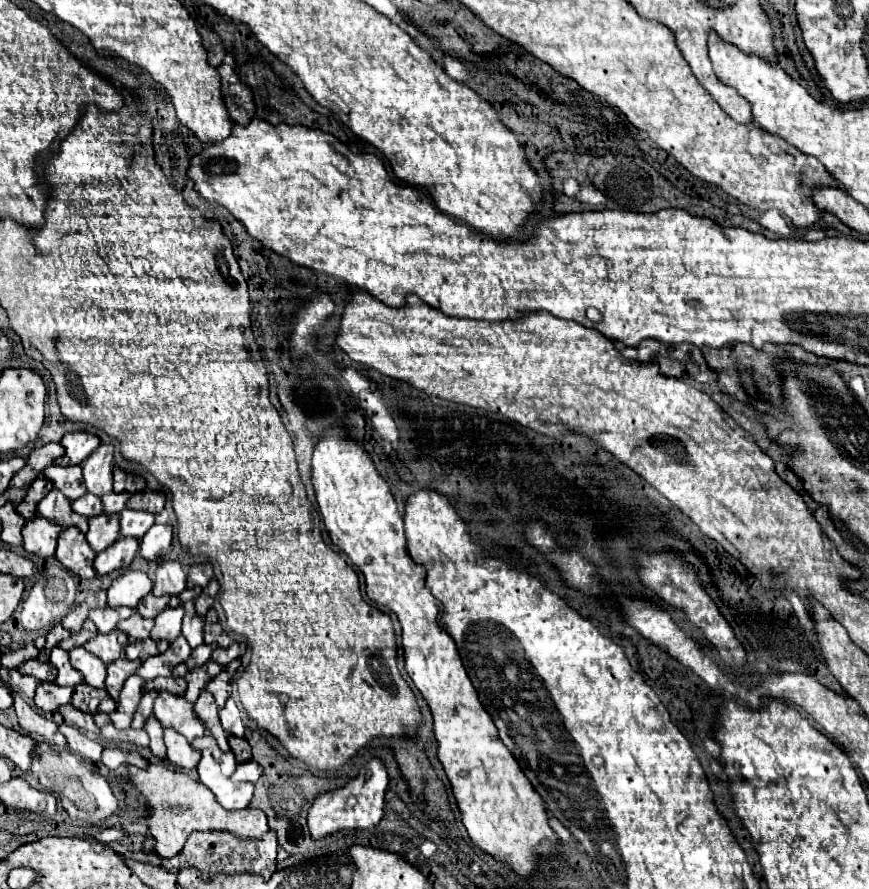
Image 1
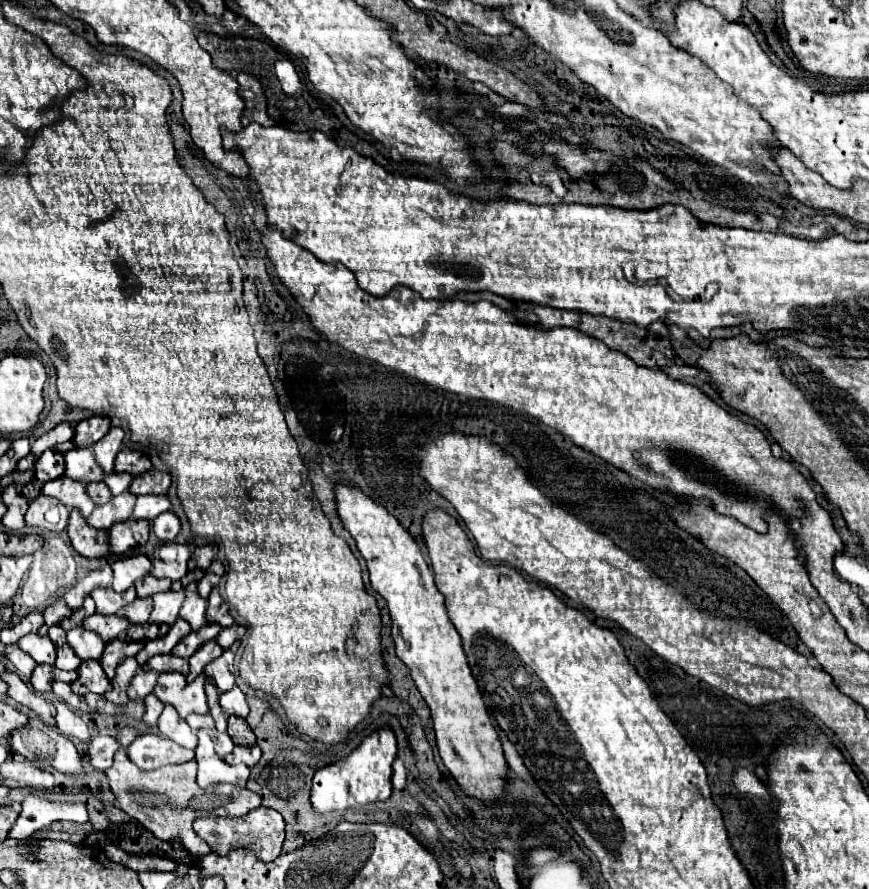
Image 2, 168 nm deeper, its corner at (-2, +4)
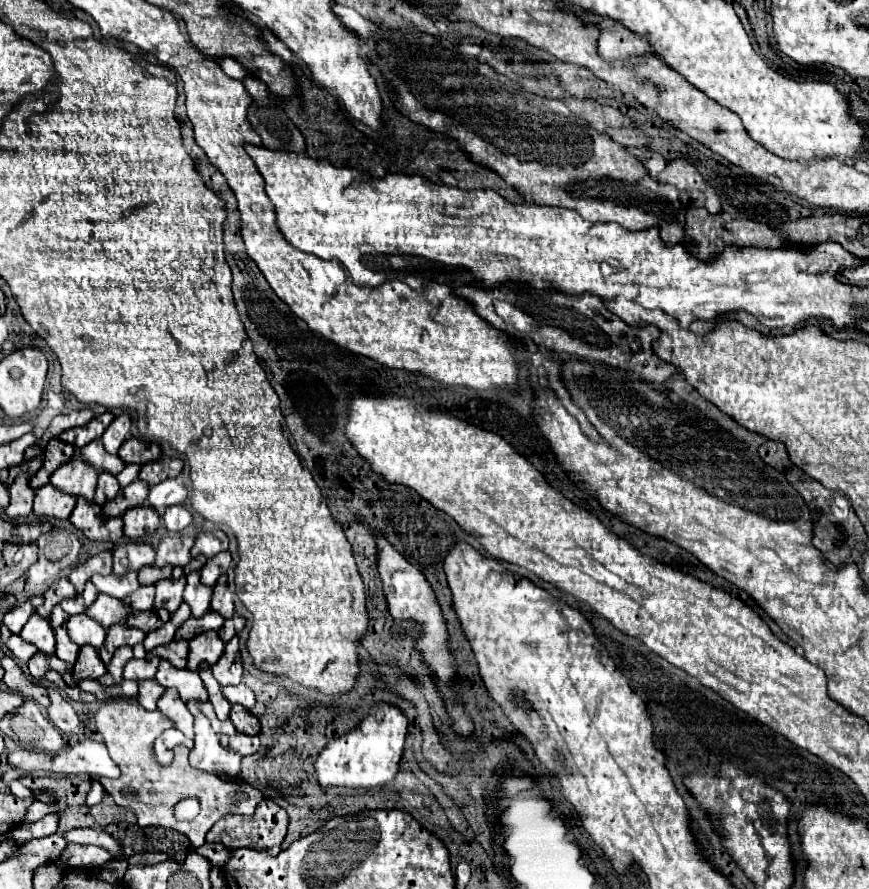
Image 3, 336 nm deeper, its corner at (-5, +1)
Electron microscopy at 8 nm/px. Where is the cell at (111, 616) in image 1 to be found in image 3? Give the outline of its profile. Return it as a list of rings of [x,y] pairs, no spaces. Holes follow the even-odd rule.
[[[127,572],[123,576],[115,576],[115,574],[109,574],[109,576],[101,576],[101,574],[93,574],[91,582],[97,586],[99,592],[105,592],[105,594],[113,594],[115,598],[125,598],[127,594],[131,594],[133,590],[137,590],[139,582],[137,582],[137,572]]]

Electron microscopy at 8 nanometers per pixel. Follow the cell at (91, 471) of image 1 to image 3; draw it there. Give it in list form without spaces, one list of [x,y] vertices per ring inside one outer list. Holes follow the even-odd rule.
[[[121,414],[121,416],[117,416],[117,418],[107,426],[107,430],[105,430],[103,436],[101,436],[101,442],[105,444],[105,448],[107,448],[109,452],[117,452],[119,446],[127,440],[129,428],[131,428],[131,416],[129,416],[129,414]]]

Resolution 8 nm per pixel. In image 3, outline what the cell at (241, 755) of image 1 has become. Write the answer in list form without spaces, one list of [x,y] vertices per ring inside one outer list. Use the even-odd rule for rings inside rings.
[[[235,704],[235,706],[231,708],[231,716],[229,716],[229,718],[233,720],[237,732],[241,732],[241,734],[249,734],[249,736],[259,734],[259,718],[253,716],[247,708]]]

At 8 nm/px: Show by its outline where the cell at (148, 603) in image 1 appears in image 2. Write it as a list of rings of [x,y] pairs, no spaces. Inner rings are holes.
[[[148,575],[140,583],[136,583],[136,593],[138,593],[138,597],[152,597],[156,593],[170,591],[170,585],[172,585],[170,579],[154,579],[152,575]]]

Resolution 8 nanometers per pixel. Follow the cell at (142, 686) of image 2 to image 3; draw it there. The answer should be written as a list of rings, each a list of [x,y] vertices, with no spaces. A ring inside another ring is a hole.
[[[153,656],[151,660],[137,660],[131,658],[125,668],[123,668],[123,678],[131,678],[131,680],[143,680],[143,678],[155,678],[159,666],[159,658]]]

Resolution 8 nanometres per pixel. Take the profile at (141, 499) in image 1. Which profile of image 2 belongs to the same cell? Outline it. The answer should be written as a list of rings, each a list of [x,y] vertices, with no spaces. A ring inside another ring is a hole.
[[[150,469],[146,475],[132,481],[130,491],[134,495],[166,495],[166,491],[170,487],[170,481],[172,481],[170,473]]]

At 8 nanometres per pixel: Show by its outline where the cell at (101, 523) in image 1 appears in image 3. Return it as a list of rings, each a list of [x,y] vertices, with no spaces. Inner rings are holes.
[[[137,478],[129,486],[121,488],[113,500],[105,502],[103,512],[105,512],[105,516],[123,516],[125,510],[129,510],[129,506],[145,504],[147,494],[149,494],[149,484]]]

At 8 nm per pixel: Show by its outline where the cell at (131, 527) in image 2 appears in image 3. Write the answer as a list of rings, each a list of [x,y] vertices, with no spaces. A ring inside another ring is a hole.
[[[135,506],[123,514],[123,522],[125,522],[125,536],[135,540],[145,536],[147,532],[155,532],[157,526],[161,524],[161,516],[151,506]]]

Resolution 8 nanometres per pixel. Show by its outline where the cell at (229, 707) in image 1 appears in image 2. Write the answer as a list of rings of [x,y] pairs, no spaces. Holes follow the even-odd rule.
[[[234,687],[234,689],[230,689],[230,691],[226,691],[226,693],[220,695],[220,707],[224,709],[226,717],[236,715],[236,717],[246,719],[246,715],[248,715],[246,697],[244,697],[244,693],[238,687]]]

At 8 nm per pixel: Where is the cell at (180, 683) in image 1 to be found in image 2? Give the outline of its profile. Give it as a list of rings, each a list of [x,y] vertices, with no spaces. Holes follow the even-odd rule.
[[[156,655],[154,659],[150,659],[142,669],[146,671],[158,671],[158,673],[182,673],[188,675],[188,661],[178,659],[174,655]]]

